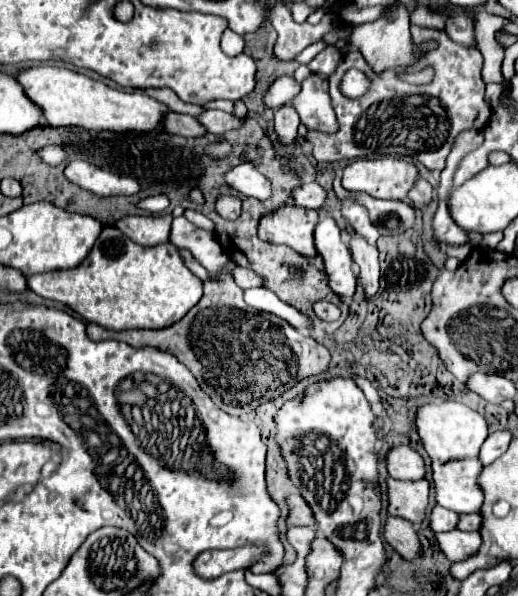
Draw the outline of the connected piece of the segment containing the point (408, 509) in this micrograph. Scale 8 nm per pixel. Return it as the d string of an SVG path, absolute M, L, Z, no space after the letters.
M388 477L386 485L388 485L388 513L420 525L428 505L430 493L428 481L426 479L398 481Z

